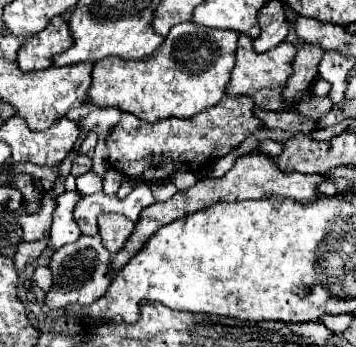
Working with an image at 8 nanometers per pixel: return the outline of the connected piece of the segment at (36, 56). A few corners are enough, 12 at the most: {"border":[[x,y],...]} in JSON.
{"border":[[63,17],[29,37],[17,65],[23,73],[47,69],[71,47]]}

